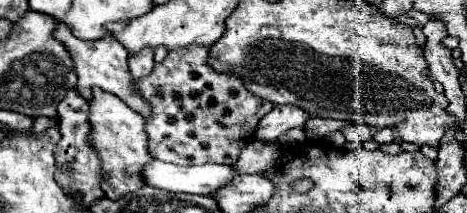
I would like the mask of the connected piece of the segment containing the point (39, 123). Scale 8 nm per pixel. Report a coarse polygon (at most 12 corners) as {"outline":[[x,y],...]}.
{"outline":[[36,117],[30,131],[40,135],[50,127],[58,127],[58,119]]}

